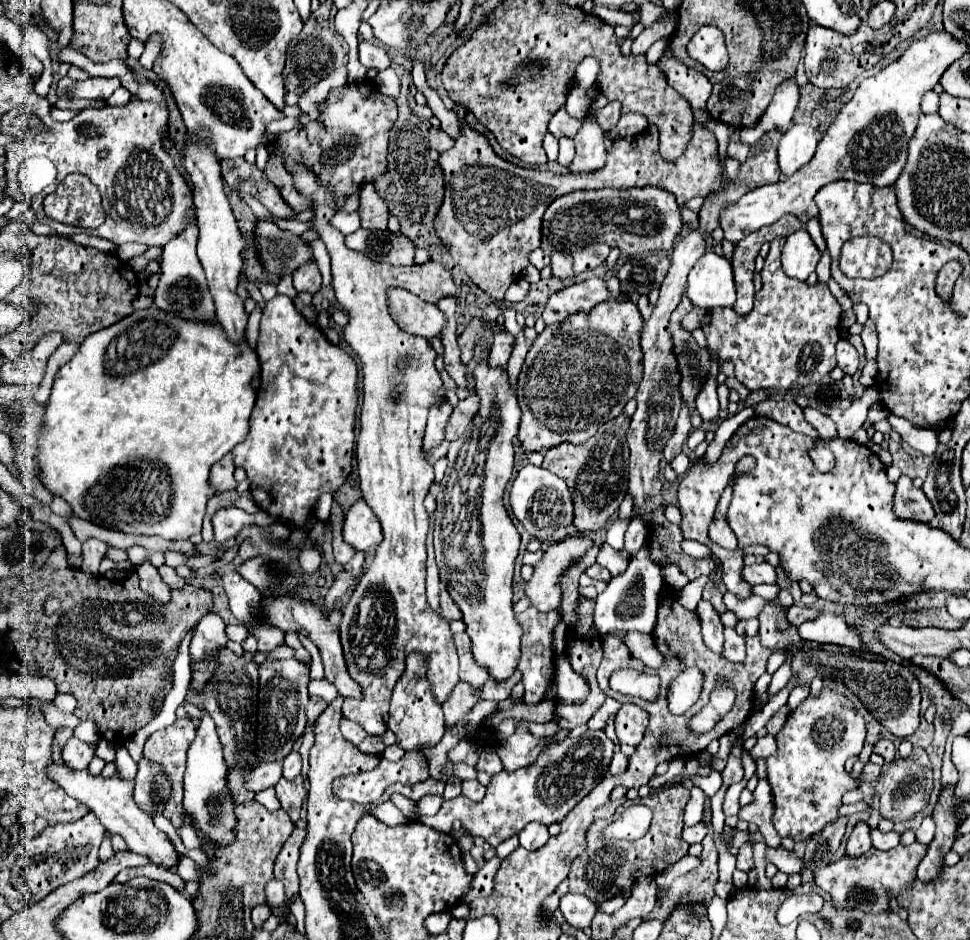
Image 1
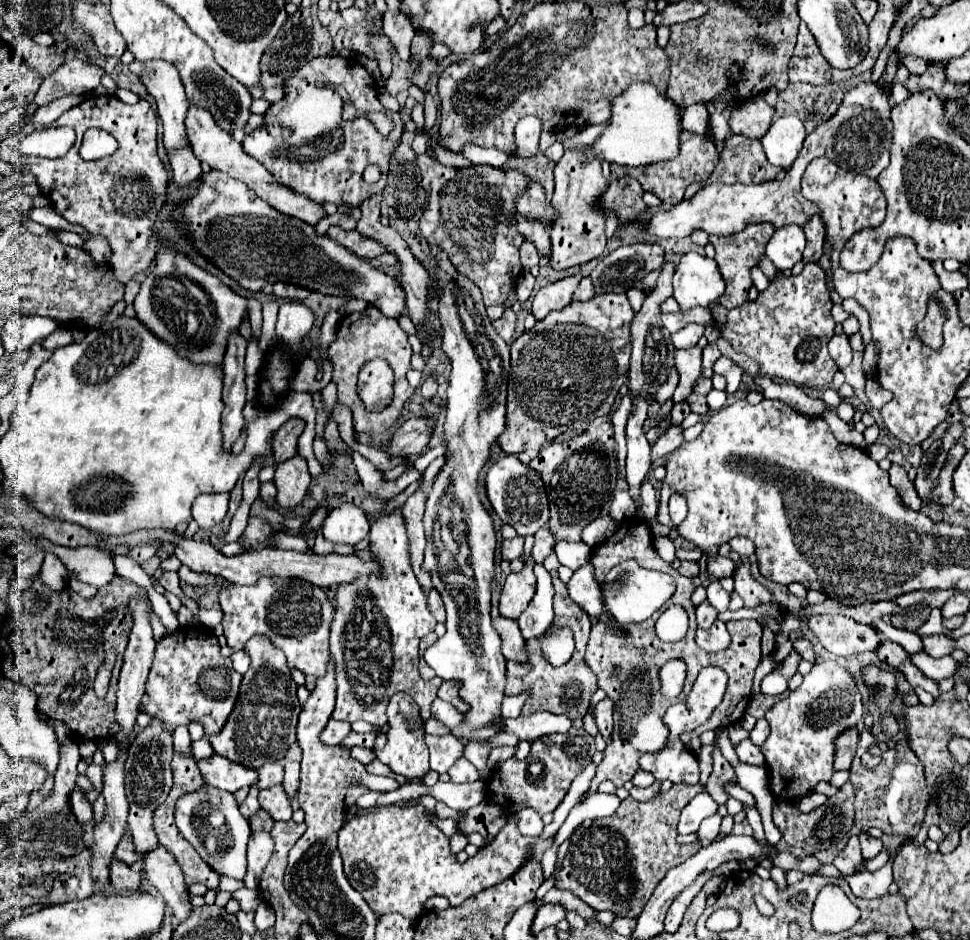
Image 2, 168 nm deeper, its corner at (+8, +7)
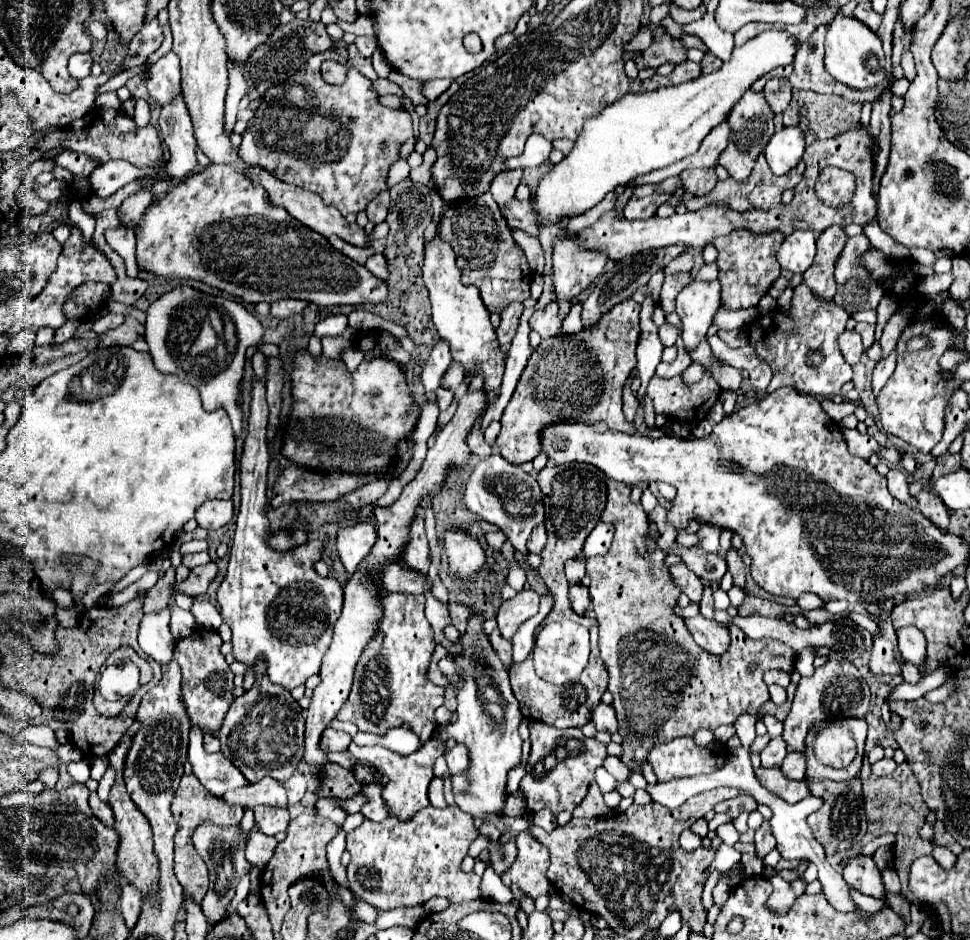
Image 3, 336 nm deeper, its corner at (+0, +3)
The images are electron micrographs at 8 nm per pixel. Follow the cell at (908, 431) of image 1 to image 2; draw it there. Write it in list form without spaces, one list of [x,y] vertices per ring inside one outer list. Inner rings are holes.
[[[868,373],[868,381],[866,381],[865,384],[865,394],[872,407],[878,410],[893,398],[891,392],[880,387],[880,383],[876,381],[876,375],[874,375],[874,373]]]

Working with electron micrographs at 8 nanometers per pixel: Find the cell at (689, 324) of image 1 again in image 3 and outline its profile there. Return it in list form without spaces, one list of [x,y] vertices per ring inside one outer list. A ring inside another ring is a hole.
[[[664,323],[664,325],[660,327],[660,341],[662,341],[664,347],[674,345],[676,339],[678,339],[678,335],[680,335],[680,329],[678,329],[676,325],[672,325],[672,323]]]

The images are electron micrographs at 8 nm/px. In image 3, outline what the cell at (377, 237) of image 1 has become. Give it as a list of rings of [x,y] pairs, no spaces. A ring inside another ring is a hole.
[[[332,235],[332,237],[328,237],[328,241],[332,243],[332,247],[334,249],[338,249],[340,253],[344,253],[344,255],[348,255],[348,257],[352,257],[356,263],[360,263],[360,265],[364,265],[376,251],[372,249],[372,247],[356,247],[356,245],[350,245],[350,243],[346,243],[346,241],[342,241],[340,237],[336,237],[336,235]]]

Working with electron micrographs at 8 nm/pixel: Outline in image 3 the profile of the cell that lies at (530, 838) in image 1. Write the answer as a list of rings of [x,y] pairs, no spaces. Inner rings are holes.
[[[544,809],[544,811],[536,813],[536,815],[532,815],[532,823],[550,833],[556,827],[556,817],[552,813],[548,813],[548,809]]]

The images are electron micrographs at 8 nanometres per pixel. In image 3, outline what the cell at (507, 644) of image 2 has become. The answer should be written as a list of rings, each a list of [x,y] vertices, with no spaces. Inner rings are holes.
[[[494,629],[490,633],[490,641],[492,641],[492,647],[496,649],[498,657],[504,661],[504,665],[510,667],[512,665],[512,639],[504,639],[500,635],[500,629]]]

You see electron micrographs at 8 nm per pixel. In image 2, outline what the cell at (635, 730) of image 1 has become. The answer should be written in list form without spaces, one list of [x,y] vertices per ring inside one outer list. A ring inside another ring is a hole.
[[[606,697],[602,699],[594,709],[592,709],[592,715],[596,719],[596,725],[602,733],[602,737],[610,737],[612,735],[612,701]]]

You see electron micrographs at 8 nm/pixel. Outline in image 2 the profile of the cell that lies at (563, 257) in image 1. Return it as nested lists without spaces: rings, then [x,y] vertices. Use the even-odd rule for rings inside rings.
[[[520,219],[516,223],[516,229],[524,235],[526,241],[532,241],[538,251],[546,253],[546,257],[550,255],[550,237],[548,237],[548,233],[546,233],[546,229],[544,229],[544,225],[540,221],[536,221],[536,219]]]

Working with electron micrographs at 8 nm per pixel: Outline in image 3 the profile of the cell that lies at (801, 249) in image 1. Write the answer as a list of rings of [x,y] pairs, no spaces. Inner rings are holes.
[[[794,231],[784,239],[780,245],[776,259],[782,265],[782,269],[792,273],[804,273],[816,255],[816,237],[812,231]]]

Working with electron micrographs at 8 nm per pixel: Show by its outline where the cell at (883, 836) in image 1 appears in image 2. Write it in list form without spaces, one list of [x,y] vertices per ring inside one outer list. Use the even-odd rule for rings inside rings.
[[[860,833],[858,837],[860,837],[860,843],[862,843],[862,855],[866,859],[874,859],[882,851],[882,841],[880,839],[870,837],[868,833]]]

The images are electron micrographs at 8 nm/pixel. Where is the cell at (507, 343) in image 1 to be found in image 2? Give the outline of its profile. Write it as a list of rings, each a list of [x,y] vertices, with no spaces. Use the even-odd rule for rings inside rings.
[[[506,309],[504,315],[496,321],[492,321],[494,329],[498,331],[498,335],[504,339],[504,341],[512,341],[512,335],[514,335],[514,327],[516,327],[516,313],[512,309]]]

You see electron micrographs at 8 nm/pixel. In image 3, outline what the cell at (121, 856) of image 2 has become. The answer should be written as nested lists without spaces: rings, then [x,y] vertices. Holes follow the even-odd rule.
[[[114,785],[110,791],[110,807],[114,811],[114,831],[120,837],[118,845],[118,867],[122,871],[122,881],[132,883],[136,889],[144,893],[144,885],[156,877],[156,855],[152,853],[152,829],[148,825],[148,819],[142,817],[142,813],[132,805],[132,799],[128,797],[124,785]]]

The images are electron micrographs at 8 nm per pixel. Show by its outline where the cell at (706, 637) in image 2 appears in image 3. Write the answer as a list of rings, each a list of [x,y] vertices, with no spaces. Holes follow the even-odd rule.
[[[700,615],[692,617],[692,619],[686,619],[686,625],[694,637],[694,641],[706,649],[708,653],[714,653],[714,655],[720,655],[728,649],[730,645],[730,633],[724,625],[716,623],[716,621],[708,621]]]

